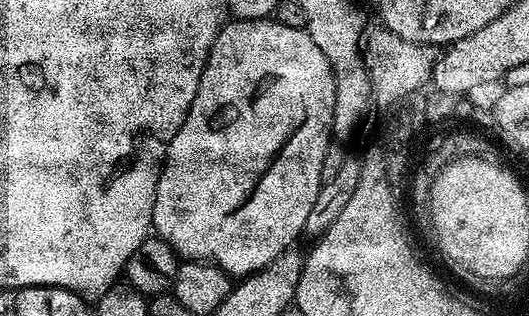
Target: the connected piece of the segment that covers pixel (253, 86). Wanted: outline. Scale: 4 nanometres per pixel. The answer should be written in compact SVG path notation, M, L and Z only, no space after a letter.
M233 19L222 25L209 52L207 63L203 67L203 75L199 79L199 91L195 91L191 111L187 111L187 119L183 119L183 127L179 127L175 139L171 139L165 162L161 165L153 208L153 229L156 236L163 238L177 252L178 258L212 261L214 265L218 265L237 279L255 273L258 269L267 268L280 253L294 248L293 240L305 233L307 215L311 215L311 207L315 207L315 199L319 199L319 191L323 184L321 180L323 155L327 155L327 147L334 136L335 93L335 75L331 63L305 29L283 27L283 23L279 23L276 19L263 21Z

